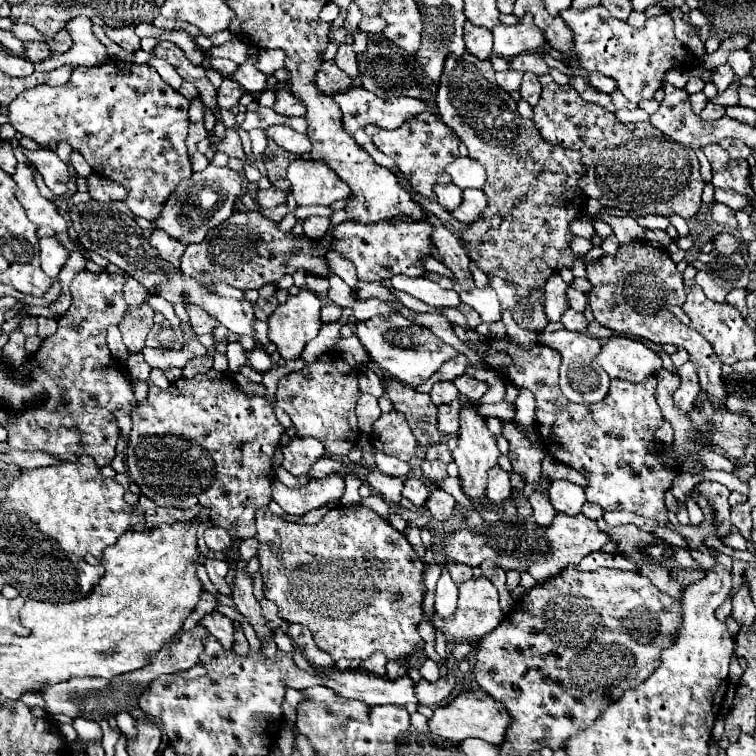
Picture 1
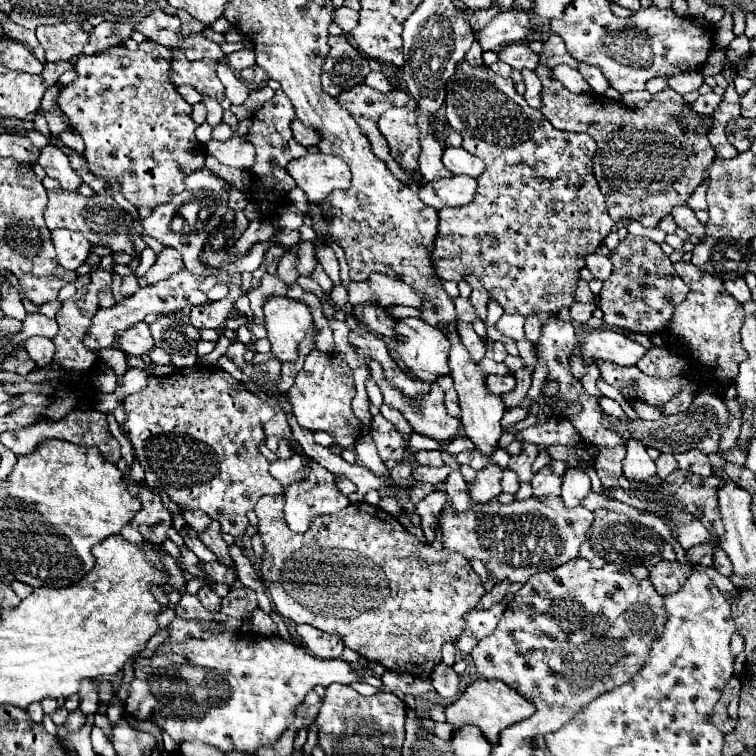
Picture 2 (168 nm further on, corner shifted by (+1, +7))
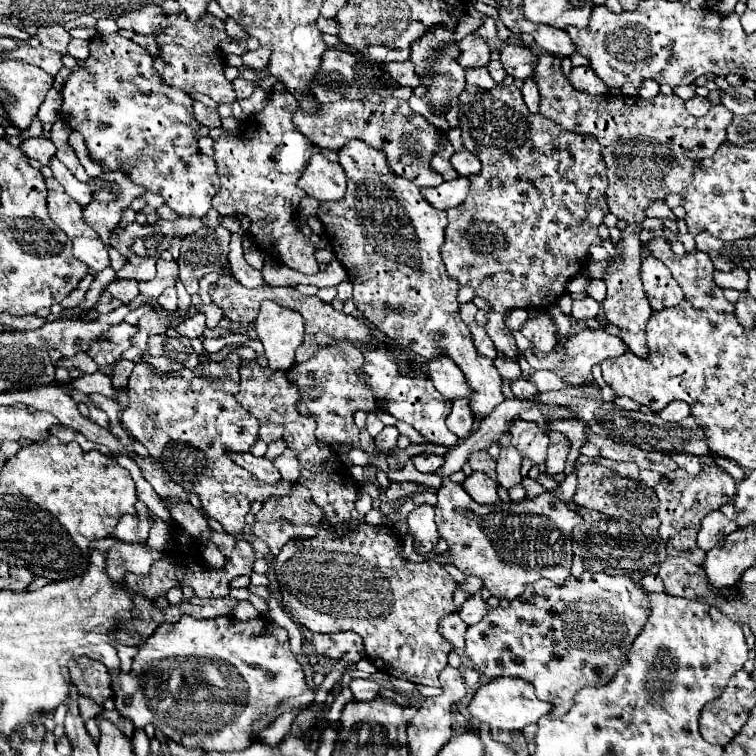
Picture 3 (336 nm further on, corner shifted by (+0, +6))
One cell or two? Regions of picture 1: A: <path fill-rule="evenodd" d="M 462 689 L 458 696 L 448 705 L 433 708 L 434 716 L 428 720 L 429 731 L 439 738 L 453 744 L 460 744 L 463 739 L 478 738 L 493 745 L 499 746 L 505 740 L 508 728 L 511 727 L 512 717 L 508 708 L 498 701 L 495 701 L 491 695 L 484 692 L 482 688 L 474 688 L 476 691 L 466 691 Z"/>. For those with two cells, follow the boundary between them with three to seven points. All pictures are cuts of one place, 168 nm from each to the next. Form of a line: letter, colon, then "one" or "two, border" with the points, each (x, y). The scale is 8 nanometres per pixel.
A: one

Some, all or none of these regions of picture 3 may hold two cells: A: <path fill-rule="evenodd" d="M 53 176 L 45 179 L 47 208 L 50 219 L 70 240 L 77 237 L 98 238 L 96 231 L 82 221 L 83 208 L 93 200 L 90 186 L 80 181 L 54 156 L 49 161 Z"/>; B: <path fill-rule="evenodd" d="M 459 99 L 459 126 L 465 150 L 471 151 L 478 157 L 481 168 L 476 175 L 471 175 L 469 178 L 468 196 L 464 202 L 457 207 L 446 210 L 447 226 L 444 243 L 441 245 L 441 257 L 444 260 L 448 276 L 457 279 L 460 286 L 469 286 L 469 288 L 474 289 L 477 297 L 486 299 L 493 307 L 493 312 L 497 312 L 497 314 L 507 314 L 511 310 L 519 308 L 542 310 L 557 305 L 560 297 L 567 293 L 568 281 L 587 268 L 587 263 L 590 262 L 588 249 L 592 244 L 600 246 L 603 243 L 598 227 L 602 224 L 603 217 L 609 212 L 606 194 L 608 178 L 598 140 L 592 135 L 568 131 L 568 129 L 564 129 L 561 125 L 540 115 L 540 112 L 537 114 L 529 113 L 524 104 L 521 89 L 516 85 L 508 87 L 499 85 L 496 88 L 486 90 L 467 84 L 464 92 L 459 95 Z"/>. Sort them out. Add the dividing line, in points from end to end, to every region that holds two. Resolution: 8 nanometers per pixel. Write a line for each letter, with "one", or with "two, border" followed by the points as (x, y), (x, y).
A: two, border (52, 176), (66, 192), (82, 208)
B: one

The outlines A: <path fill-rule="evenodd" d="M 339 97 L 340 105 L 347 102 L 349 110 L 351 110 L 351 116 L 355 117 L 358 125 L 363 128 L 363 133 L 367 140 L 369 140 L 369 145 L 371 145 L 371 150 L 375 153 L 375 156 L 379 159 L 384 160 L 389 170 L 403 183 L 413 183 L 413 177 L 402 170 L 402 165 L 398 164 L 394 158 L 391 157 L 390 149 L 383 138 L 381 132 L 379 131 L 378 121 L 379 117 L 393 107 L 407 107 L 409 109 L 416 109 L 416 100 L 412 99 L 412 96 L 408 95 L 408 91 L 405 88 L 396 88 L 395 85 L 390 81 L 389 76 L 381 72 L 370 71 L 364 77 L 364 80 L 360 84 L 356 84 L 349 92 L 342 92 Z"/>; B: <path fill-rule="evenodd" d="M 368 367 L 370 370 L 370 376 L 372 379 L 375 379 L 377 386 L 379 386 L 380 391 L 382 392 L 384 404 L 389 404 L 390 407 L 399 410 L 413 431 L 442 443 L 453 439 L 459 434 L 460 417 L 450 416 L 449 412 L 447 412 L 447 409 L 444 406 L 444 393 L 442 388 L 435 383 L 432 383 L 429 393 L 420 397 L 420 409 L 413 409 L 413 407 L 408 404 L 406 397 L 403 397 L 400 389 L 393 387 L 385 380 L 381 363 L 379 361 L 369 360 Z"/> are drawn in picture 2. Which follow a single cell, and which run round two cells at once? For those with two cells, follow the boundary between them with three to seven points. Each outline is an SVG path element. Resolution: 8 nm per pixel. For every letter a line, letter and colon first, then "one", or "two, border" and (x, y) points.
A: two, border (361, 83), (385, 93), (397, 88)
B: one

